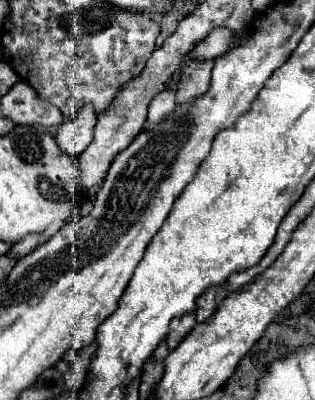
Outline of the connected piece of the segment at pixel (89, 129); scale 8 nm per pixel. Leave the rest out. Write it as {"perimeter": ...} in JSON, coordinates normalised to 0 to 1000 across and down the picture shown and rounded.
{"perimeter":[[[270,263],[244,298],[232,303],[206,303],[194,318],[187,318],[187,333],[175,338],[175,353],[187,358],[187,373],[200,383],[213,383],[219,393],[244,398],[270,373],[276,363],[295,353],[295,318],[302,318],[302,278],[289,263]]]}

